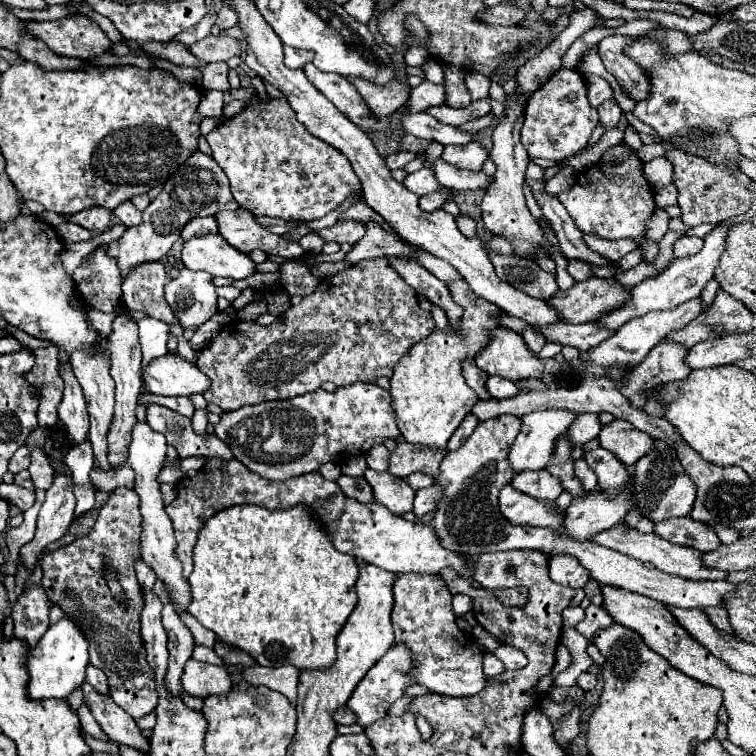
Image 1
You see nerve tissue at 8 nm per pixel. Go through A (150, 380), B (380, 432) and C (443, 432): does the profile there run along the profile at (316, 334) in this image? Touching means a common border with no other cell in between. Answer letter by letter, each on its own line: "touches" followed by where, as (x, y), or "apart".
A: touches (204, 375)
B: touches (272, 400)
C: touches (409, 351)

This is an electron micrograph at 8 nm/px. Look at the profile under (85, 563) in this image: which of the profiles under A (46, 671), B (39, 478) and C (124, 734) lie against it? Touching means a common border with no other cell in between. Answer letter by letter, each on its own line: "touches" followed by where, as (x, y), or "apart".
A: touches (82, 635)
B: apart
C: touches (121, 707)

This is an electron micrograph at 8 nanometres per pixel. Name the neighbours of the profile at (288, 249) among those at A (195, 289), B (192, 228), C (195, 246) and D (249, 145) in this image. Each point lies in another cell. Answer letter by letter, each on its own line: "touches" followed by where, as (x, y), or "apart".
A: apart
B: touches (216, 223)
C: touches (231, 244)
D: touches (247, 210)

